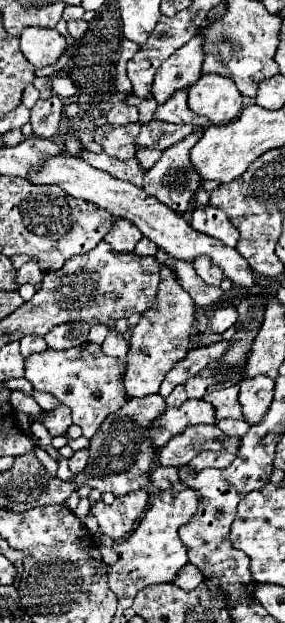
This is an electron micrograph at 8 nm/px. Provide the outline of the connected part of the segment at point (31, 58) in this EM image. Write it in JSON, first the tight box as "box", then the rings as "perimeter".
{"box":[21,27,67,67],"perimeter":[[[27,27],[21,35],[21,53],[33,67],[55,65],[67,51],[67,41],[57,29]]]}

